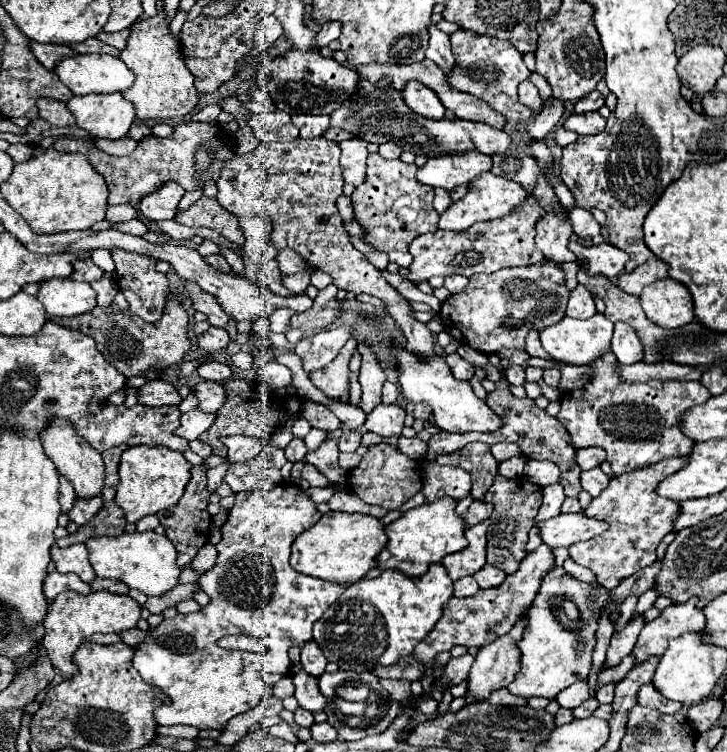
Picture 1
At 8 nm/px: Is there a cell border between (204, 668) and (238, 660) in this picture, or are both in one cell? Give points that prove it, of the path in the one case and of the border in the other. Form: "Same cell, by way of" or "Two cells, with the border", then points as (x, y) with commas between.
Same cell, by way of (214, 676)

